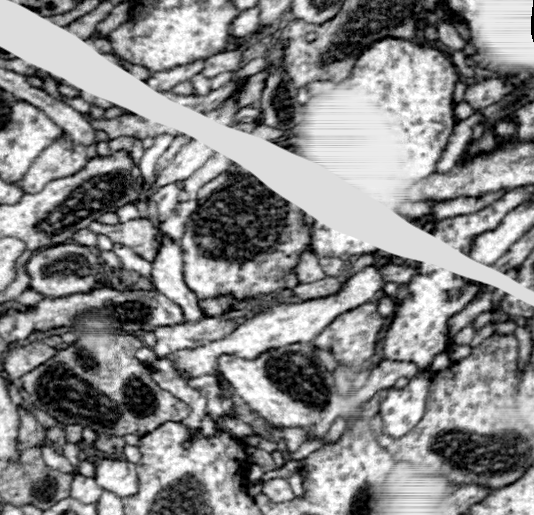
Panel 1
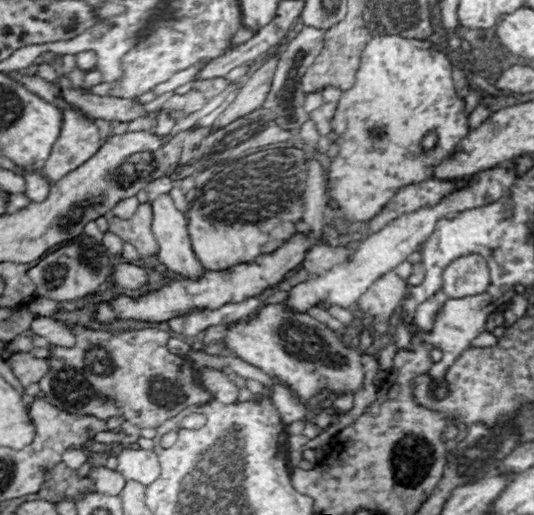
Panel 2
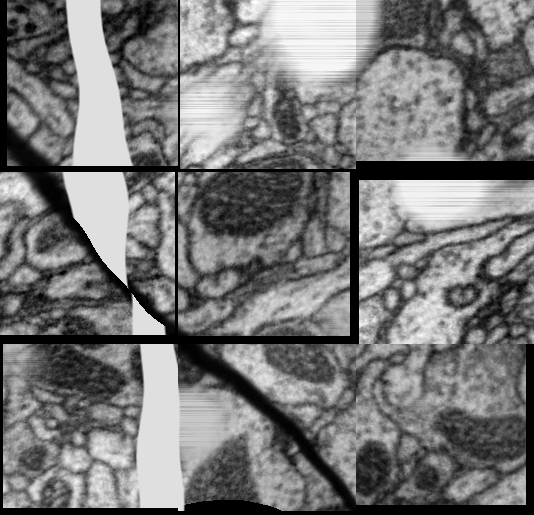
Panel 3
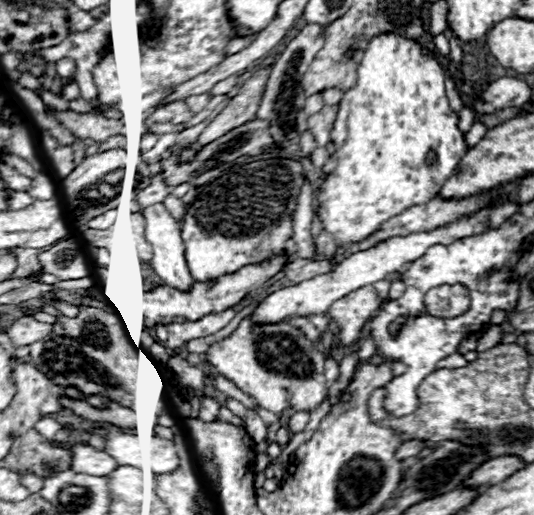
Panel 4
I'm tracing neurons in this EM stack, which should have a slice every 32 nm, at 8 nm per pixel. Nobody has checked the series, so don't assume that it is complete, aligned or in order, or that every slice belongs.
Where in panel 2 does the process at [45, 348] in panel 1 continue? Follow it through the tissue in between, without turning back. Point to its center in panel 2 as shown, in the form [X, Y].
[28, 370]

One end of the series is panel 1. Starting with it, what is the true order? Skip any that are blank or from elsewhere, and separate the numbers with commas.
1, 3, 4, 2

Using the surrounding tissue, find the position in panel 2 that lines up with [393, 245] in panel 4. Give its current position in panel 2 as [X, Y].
[403, 224]

